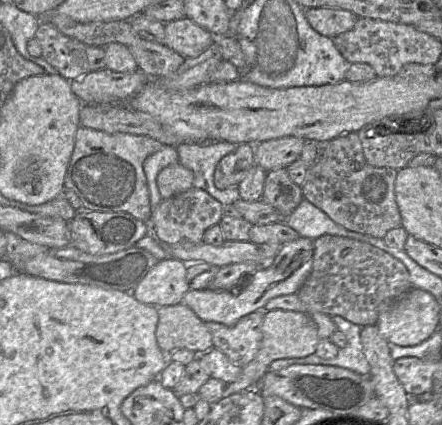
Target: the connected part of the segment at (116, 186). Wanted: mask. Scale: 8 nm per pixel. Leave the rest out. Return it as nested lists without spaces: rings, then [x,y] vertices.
[[[80,126],[75,133],[74,149],[64,188],[79,197],[84,210],[125,212],[143,222],[150,222],[152,211],[143,163],[163,146],[159,141],[147,136],[109,134]]]

